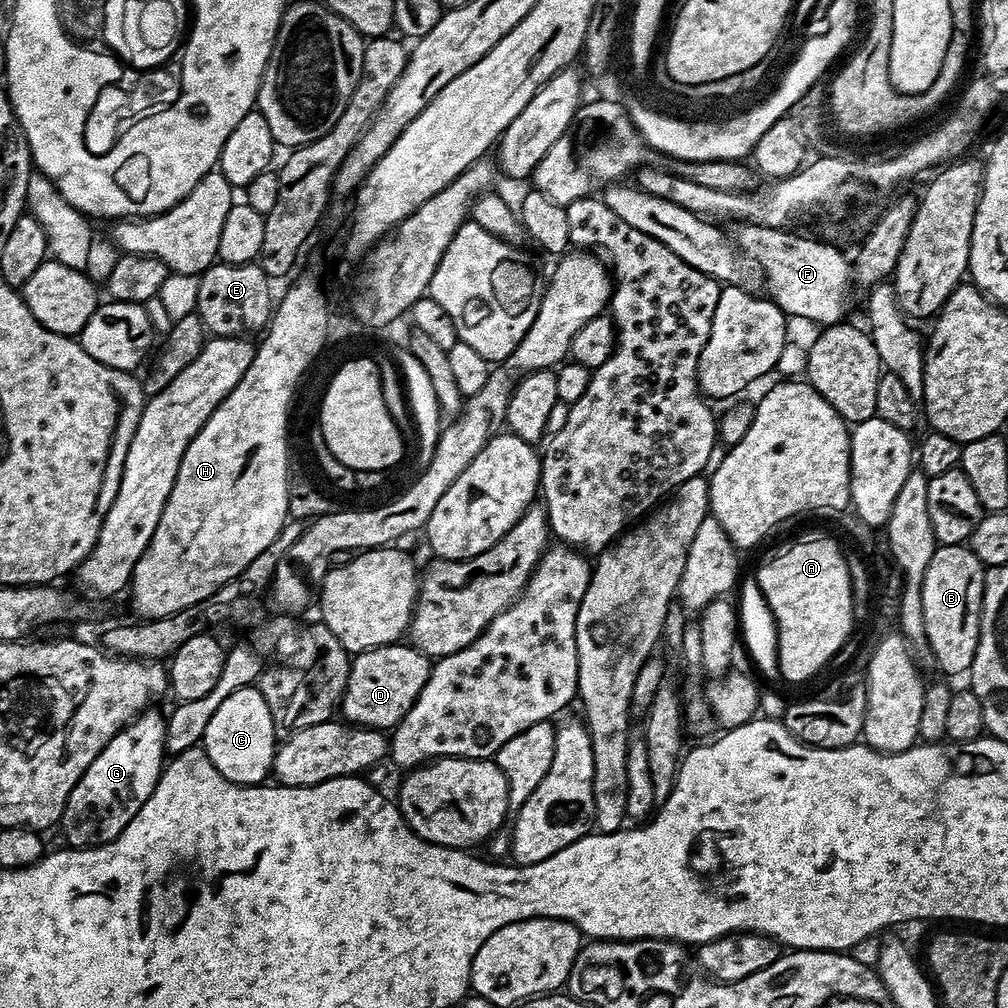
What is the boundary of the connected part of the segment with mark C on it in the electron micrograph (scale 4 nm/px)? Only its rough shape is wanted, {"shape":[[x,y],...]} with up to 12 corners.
{"shape":[[259,687],[218,706],[202,747],[235,784],[273,775],[278,733]]}

